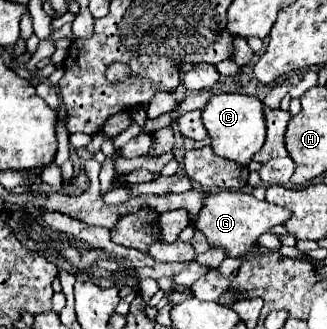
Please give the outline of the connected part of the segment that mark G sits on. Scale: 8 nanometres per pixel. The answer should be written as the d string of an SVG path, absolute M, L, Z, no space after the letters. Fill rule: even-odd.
M218 191L204 193L202 209L196 215L190 215L190 225L202 231L208 237L210 249L222 249L228 257L242 257L256 245L256 239L266 233L272 225L284 223L290 213L284 207L272 205L268 201L258 201L242 191Z

